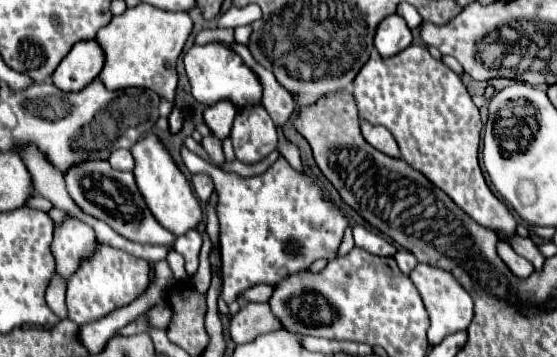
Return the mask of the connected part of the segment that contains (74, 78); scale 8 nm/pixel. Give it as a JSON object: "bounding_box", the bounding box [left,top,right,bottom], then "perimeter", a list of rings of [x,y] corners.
{"bounding_box":[53,40,103,92],"perimeter":[[[95,40],[77,42],[53,72],[53,84],[63,92],[77,92],[91,84],[103,68],[103,52]]]}

